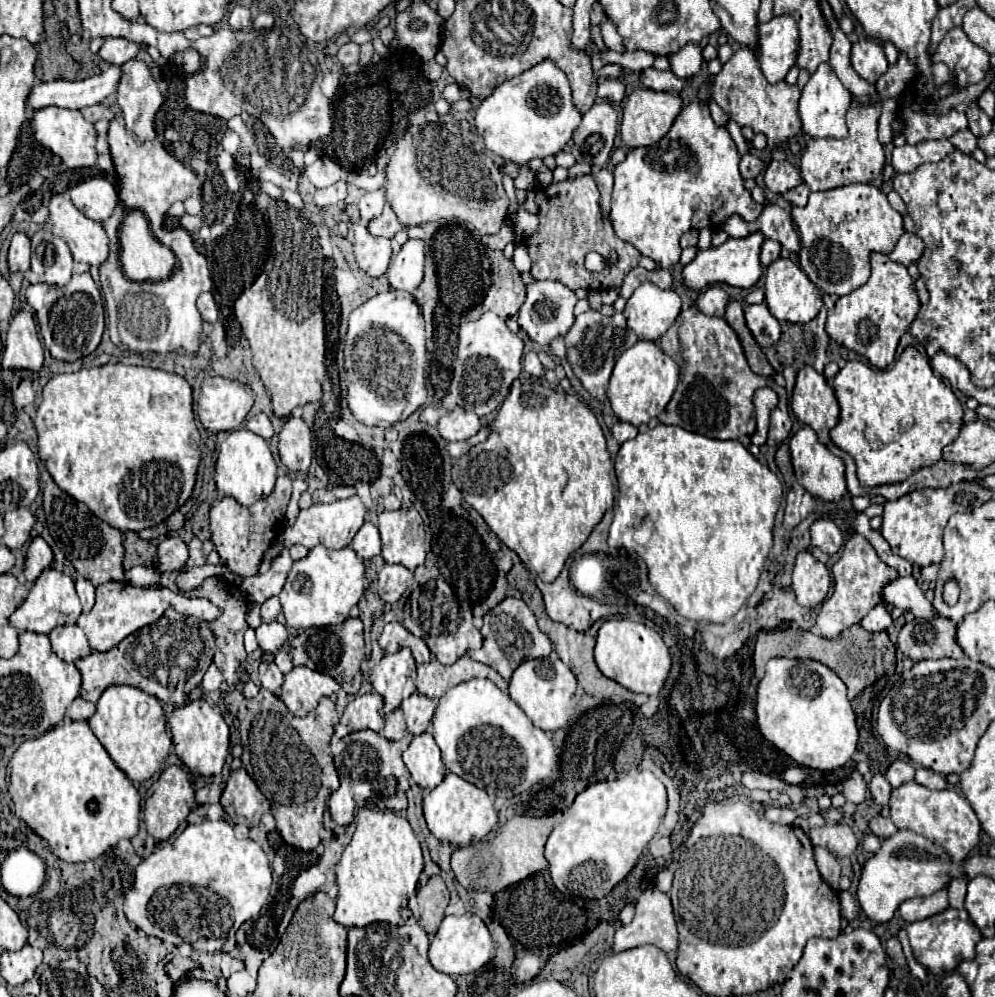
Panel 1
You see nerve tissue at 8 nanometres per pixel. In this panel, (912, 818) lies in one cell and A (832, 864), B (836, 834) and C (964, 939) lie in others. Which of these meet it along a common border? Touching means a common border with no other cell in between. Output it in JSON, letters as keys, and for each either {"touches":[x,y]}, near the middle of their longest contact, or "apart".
{"A":"apart","B":"apart","C":"apart"}

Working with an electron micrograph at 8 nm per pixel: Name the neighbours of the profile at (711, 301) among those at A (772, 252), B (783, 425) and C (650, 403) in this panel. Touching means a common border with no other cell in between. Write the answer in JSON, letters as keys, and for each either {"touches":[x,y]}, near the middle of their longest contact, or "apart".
{"A":"apart","B":{"touches":[705,313]},"C":"apart"}

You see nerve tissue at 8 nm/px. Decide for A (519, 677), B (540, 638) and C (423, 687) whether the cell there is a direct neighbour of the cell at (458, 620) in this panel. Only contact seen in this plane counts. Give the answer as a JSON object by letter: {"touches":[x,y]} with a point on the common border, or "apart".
{"A":"apart","B":{"touches":[482,643]},"C":{"touches":[447,664]}}

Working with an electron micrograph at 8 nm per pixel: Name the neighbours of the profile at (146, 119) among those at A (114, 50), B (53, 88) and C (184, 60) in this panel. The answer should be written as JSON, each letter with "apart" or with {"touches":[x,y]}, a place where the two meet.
{"A":{"touches":[128,61]},"B":{"touches":[119,82]},"C":"apart"}

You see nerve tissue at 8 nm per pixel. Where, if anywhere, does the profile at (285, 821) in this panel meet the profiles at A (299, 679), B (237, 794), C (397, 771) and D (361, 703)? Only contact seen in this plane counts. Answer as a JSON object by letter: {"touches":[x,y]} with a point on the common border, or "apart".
{"A":{"touches":[300,715]},"B":{"touches":[258,787]},"C":{"touches":[337,774]},"D":{"touches":[334,727]}}

